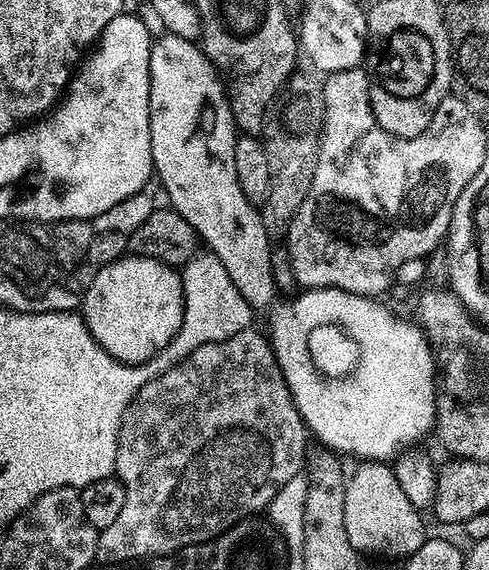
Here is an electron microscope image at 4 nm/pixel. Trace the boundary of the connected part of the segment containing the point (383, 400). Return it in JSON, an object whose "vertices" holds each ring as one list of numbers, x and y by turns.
{"vertices":[[168,34,158,35,153,41,153,49,151,49,151,62,149,63,149,129,151,130,151,154,153,155,153,171,156,179,161,179,160,187,169,196,169,203,174,212,178,212,183,218,187,218,190,224,199,237,200,243,204,245,208,251,219,258,219,262,223,262,223,266,227,270,227,274,231,274,231,282,235,282,235,290,239,290,239,294,243,294,243,298,249,304,250,308,260,310,260,308,269,308,269,328,267,327,267,335,269,344,273,347,275,358,279,362,279,370,283,374,283,378,287,382,287,386,291,390,291,398,295,402,295,406,299,410,299,414,303,418,308,435,317,439,316,443,320,447,327,448,331,452,336,452,342,457,358,456,357,460,364,461,380,461,389,462,394,458,401,456,406,450,412,449,425,434,434,429,434,420,432,415,432,387,430,385,430,371,435,367,433,360,433,352,431,341,428,336,421,330,421,325,414,322,412,319,404,320,401,316,396,316,391,309,385,304,380,304,382,301,377,298,368,296,356,296,350,292,344,292,338,288,310,288,301,290,292,298,279,298,273,304,273,299,279,296,279,291,275,282,272,280,271,272,271,238,267,234,267,230,261,221,261,214,258,205,252,204,251,201,243,194,243,190,239,186,239,174,235,174,235,142,239,135,239,129,233,123,233,112,229,108,229,98,227,95,226,85,223,83,222,77,219,75,216,68,213,67,209,57,194,41,187,38,179,38,178,36,170,36]]}

